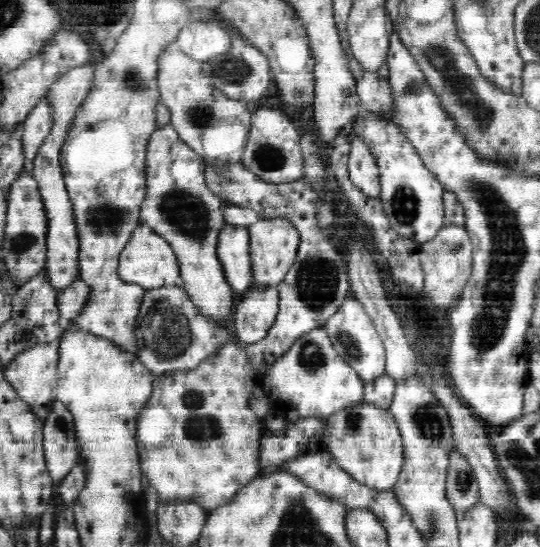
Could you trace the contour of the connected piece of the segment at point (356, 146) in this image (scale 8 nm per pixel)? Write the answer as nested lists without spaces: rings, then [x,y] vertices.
[[[361,136],[351,139],[348,169],[349,179],[357,189],[371,198],[380,196],[380,169],[371,147]]]

